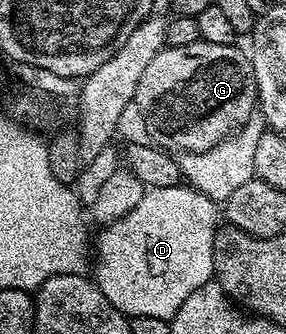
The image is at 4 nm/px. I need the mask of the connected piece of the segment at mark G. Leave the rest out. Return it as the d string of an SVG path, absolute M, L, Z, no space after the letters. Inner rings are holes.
M199 40L183 47L171 45L158 51L140 76L135 98L139 111L143 111L143 119L147 119L147 131L152 144L166 151L198 153L215 147L226 137L244 129L258 108L257 84L248 52L244 48L237 48L236 44L220 45Z

